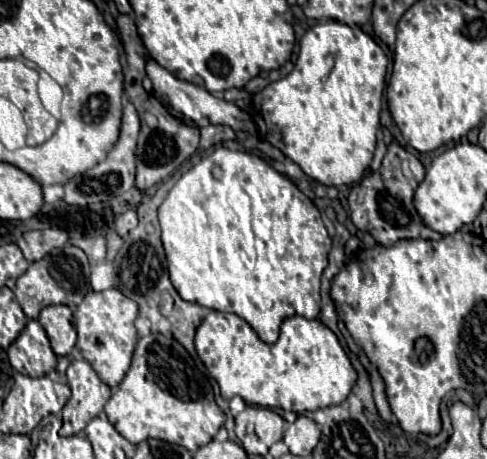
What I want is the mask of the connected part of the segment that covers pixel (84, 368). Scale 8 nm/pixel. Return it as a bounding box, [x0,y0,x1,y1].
[61,360,111,436]

